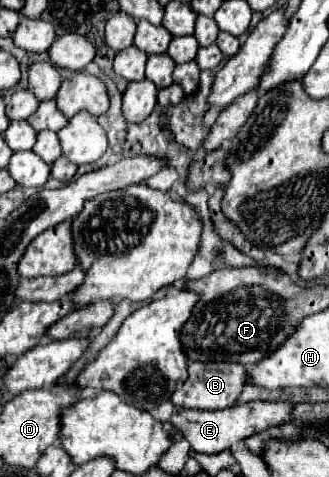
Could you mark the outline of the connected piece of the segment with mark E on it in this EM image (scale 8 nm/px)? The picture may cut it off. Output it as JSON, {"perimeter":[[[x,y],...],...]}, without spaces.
{"perimeter":[[[247,402],[223,410],[179,410],[169,420],[169,424],[183,434],[183,438],[193,446],[193,450],[201,454],[217,454],[259,430],[285,422],[287,416],[291,416],[291,408],[293,406],[289,402]]]}

